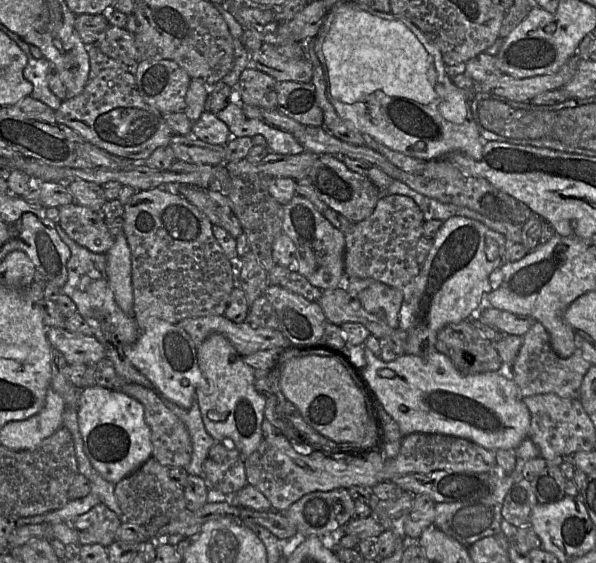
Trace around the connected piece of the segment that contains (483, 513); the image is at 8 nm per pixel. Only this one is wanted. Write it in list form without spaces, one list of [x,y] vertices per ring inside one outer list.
[[[529,438],[524,439],[514,450],[514,453],[516,456],[516,465],[513,472],[506,473],[504,469],[498,465],[495,465],[488,472],[490,478],[493,479],[493,491],[490,494],[474,502],[436,503],[434,526],[465,547],[469,547],[482,538],[501,534],[501,512],[505,495],[515,481],[524,478],[522,475],[524,464],[528,460],[540,455],[538,447]]]

